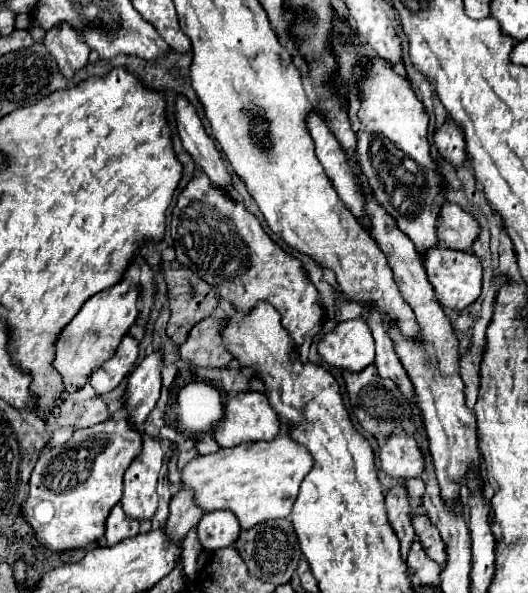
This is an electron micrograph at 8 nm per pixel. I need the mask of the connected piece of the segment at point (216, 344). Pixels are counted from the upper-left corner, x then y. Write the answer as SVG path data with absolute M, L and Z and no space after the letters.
M204 318L190 332L188 340L178 346L178 354L182 360L188 360L202 368L224 368L230 364L232 356L224 350L218 332L222 330L220 318Z

